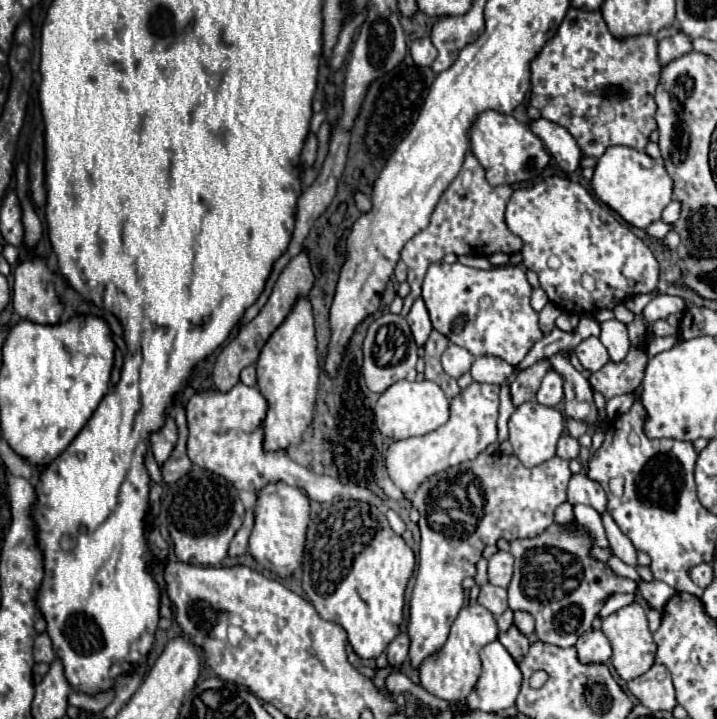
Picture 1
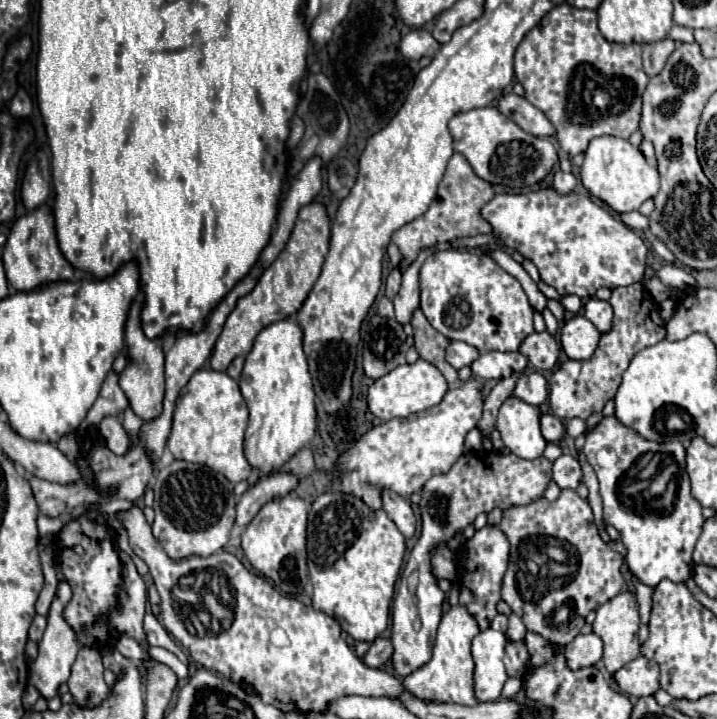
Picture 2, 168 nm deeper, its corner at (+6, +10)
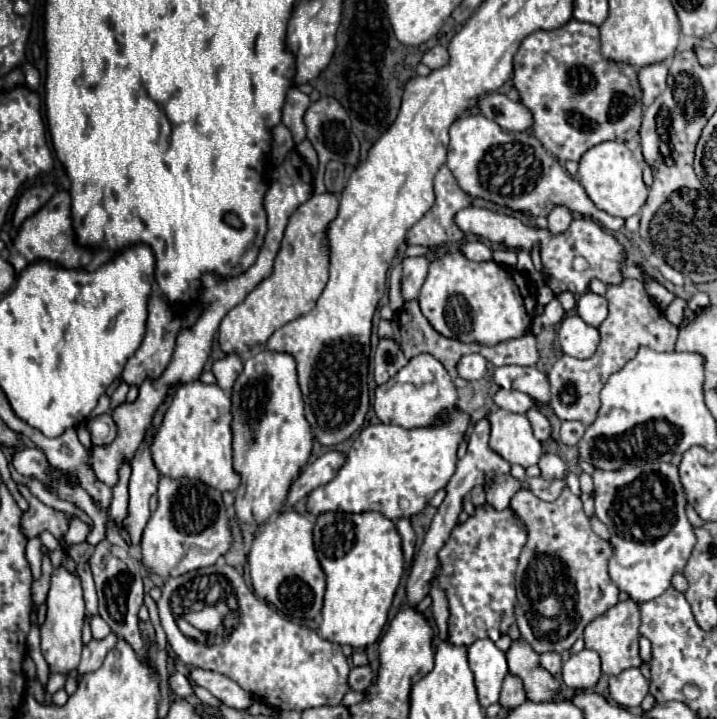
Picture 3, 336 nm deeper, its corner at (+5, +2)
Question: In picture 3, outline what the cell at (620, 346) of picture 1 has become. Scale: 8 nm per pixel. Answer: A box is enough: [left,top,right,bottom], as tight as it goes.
[576,292,608,328]

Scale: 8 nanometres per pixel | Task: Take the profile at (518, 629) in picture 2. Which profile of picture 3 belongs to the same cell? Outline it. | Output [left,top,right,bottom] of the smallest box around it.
[506,640,560,702]

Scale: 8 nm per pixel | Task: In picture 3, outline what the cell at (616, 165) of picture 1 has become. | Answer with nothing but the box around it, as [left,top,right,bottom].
[580,142,648,218]

